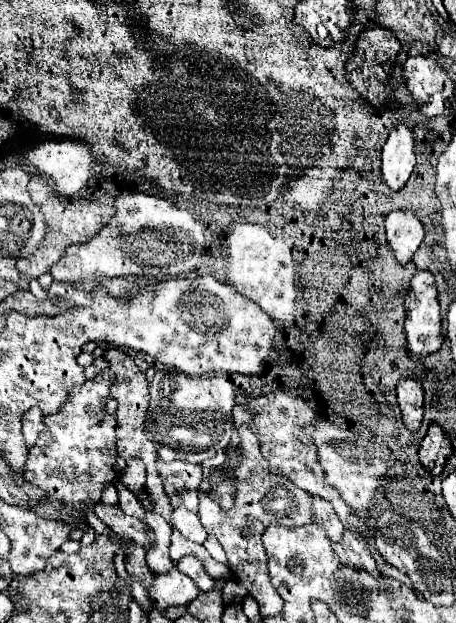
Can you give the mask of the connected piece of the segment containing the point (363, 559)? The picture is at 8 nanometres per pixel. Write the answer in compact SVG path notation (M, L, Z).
M346 531L342 541L334 545L334 551L340 557L340 563L356 567L356 569L364 569L372 577L380 575L376 561L370 557L370 553L366 549L366 543L354 531Z

